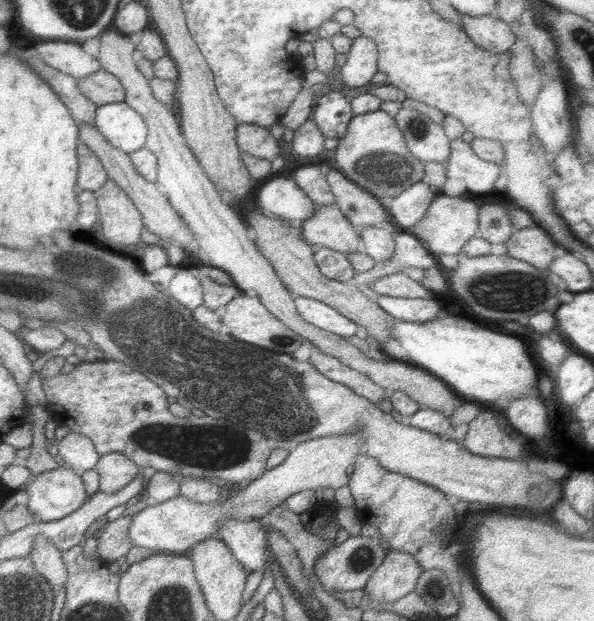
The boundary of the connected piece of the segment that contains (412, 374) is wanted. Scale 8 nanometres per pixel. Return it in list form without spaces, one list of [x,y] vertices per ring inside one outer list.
[[[110,24],[100,34],[100,50],[96,54],[96,60],[100,62],[102,70],[108,70],[110,74],[114,74],[120,80],[120,84],[124,88],[124,104],[128,108],[132,108],[134,112],[138,112],[144,118],[144,122],[148,124],[146,148],[150,152],[158,152],[158,154],[154,154],[158,158],[158,184],[164,188],[170,206],[180,214],[180,218],[186,222],[186,226],[194,234],[194,238],[196,238],[194,248],[198,252],[198,264],[228,272],[230,280],[234,282],[236,290],[240,290],[240,294],[250,292],[250,290],[256,292],[256,298],[262,302],[262,306],[276,320],[280,320],[280,324],[284,324],[294,334],[302,336],[304,342],[308,342],[312,348],[316,348],[322,356],[328,356],[328,358],[348,366],[350,370],[356,370],[356,372],[368,376],[374,384],[382,386],[388,394],[390,392],[404,392],[412,400],[416,400],[420,404],[420,408],[432,408],[436,412],[442,412],[442,416],[446,416],[450,420],[452,412],[458,406],[462,406],[464,400],[458,398],[458,394],[450,386],[446,386],[442,380],[438,380],[432,374],[428,374],[420,368],[414,368],[406,362],[398,362],[398,360],[374,362],[374,360],[366,358],[358,348],[350,346],[344,338],[328,334],[324,330],[318,330],[318,328],[306,324],[298,316],[296,306],[294,306],[294,296],[284,290],[284,286],[276,278],[272,264],[258,252],[256,244],[250,238],[246,222],[240,220],[240,216],[228,206],[228,200],[224,200],[224,194],[218,192],[216,184],[206,176],[206,172],[200,166],[200,162],[196,160],[196,156],[186,148],[184,138],[182,138],[180,128],[178,128],[178,114],[168,112],[152,96],[150,82],[136,68],[136,58],[138,58],[136,52],[138,50],[130,42],[130,38],[122,32],[118,32],[114,24]]]

